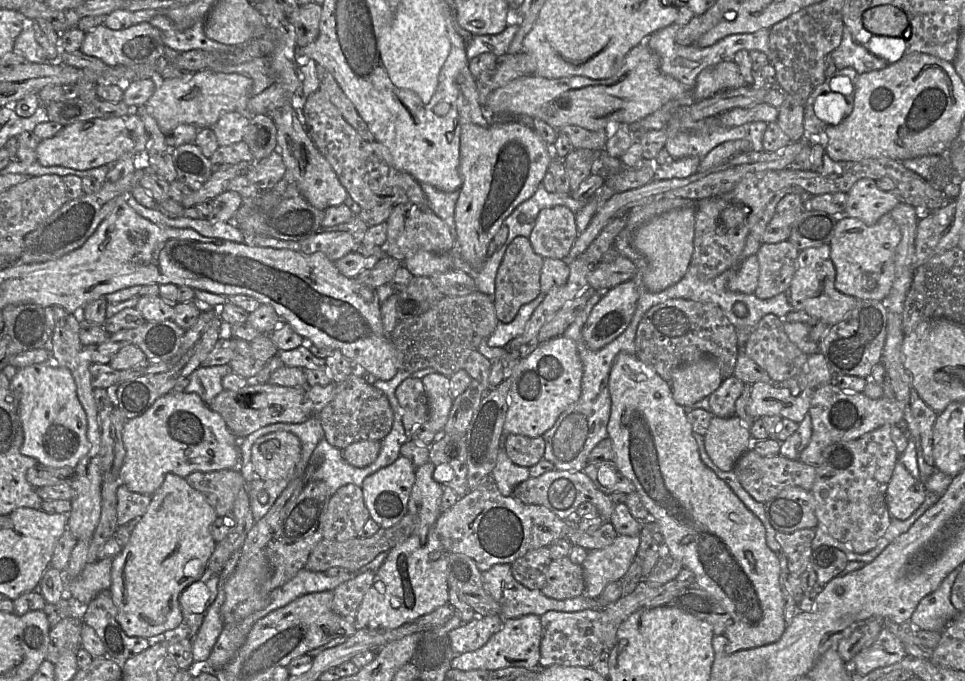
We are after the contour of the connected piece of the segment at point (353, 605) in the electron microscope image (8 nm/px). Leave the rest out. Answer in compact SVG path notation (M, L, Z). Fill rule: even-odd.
M365 571L338 585L333 590L332 610L349 622L355 622L356 613L367 590L372 586L375 573Z

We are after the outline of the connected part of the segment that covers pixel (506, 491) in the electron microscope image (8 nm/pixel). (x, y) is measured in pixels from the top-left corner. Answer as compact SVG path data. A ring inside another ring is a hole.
M502 442L491 474L503 496L512 496L515 487L530 477L529 468L515 465L508 457L505 442Z

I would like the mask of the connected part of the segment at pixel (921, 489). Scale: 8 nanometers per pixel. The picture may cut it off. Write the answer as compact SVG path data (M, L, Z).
M897 462L886 490L886 505L891 518L908 519L923 503L927 490L922 480L915 479Z

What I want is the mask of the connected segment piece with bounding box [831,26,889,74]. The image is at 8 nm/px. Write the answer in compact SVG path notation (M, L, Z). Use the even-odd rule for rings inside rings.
M844 27L840 45L831 53L837 70L847 67L855 69L858 74L880 70L889 63L872 54L859 39L854 39L848 27Z

